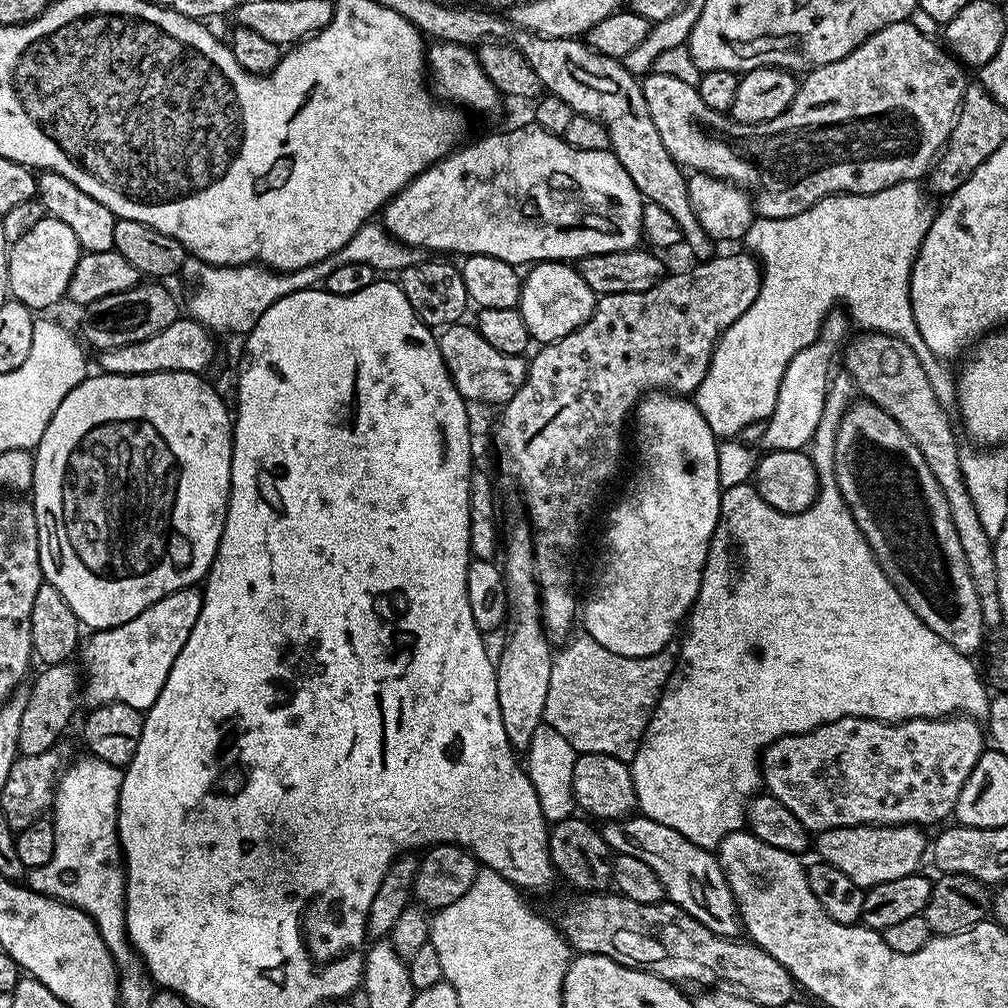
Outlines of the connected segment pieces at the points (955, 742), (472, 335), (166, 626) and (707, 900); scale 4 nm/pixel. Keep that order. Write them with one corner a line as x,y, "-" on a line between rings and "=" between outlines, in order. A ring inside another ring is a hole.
967,714
899,722
843,716
841,720
797,736
783,736
769,744
762,753
762,784
812,834
859,824
929,826
955,813
958,794
962,794
970,770
974,770
978,758
986,751
985,729
976,724
979,723
=
449,324
439,333
442,362
446,362
446,370
464,400
485,400
488,404
503,406
510,398
514,398
514,394
518,394
522,382
526,382
528,360
524,356
502,354
502,350
494,350
494,346
482,338
480,331
469,324
=
199,587
183,588
142,610
138,618
130,618
130,622
122,626
93,631
89,635
92,637
89,640
87,637
82,644
86,673
82,696
89,700
89,705
112,704
117,700
141,710
152,708
158,694
162,694
162,686
166,686
166,678
170,678
174,658
182,654
186,638
190,638
190,630
194,630
194,622
198,622
203,605
=
639,814
622,820
603,821
599,834
613,853
642,858
642,862
646,862
646,866
658,874
665,897
702,922
702,926
714,930
714,934
719,936
736,938
741,935
742,925
736,910
736,899
732,897
715,851
698,846
682,838
678,830
670,830
670,826
662,826
662,822
654,822
649,816

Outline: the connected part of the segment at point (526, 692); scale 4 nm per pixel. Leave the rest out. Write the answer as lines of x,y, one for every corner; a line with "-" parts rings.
527,519
512,520
502,532
502,554
504,550
504,599
506,601
506,629
508,641
500,648
500,657
495,657
496,681
498,682
498,710
502,710
502,726
506,726
506,738
517,753
527,753
534,730
544,723
546,694
549,693
550,670
554,655
554,644
544,631
544,618
540,607
540,582
536,578
536,545
531,524

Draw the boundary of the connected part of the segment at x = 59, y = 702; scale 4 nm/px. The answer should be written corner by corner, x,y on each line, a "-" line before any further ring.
75,663
50,664
41,667
40,673
36,676
36,681
30,684
28,688
28,697
26,698
26,711
22,714
22,727
18,733
18,746
20,755
29,756
30,754
42,754
42,750
50,750
61,743
60,735
68,728
68,723
72,720
72,715
76,712
75,696
82,688
82,676
78,671
76,673

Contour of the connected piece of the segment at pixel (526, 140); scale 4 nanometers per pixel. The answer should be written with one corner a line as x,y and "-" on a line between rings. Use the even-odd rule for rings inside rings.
528,122
521,128
512,128
509,132
496,132
493,136
484,136
473,144
459,147
441,158
437,164
429,166
425,172
418,174
382,209
382,223
386,231
396,240
408,244
411,248
427,250
432,254
452,254
457,252
460,258
486,254
490,258
502,258
502,262
510,262
517,266
528,266
533,262
558,260
561,262
579,262
583,256
594,254
610,254
611,252
625,252
631,248
641,247
644,235
644,205
643,194
634,186
630,174
622,167
622,162
610,150
578,150
567,144
563,136
555,136
535,122

